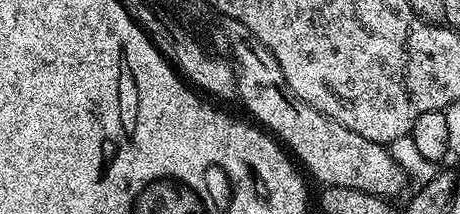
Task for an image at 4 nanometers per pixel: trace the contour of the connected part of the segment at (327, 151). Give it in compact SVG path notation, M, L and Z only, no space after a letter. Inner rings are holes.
M224 19L221 27L227 35L227 46L235 66L237 100L247 107L246 115L256 116L251 118L270 132L302 165L308 177L316 176L320 185L328 188L356 188L362 192L374 192L376 196L395 198L408 177L384 145L369 142L369 138L361 138L361 134L353 134L353 130L341 126L341 122L329 119L313 110L309 102L297 98L289 82L285 82L285 74L281 74L277 58L273 58L270 50L255 39L249 26L240 20Z

